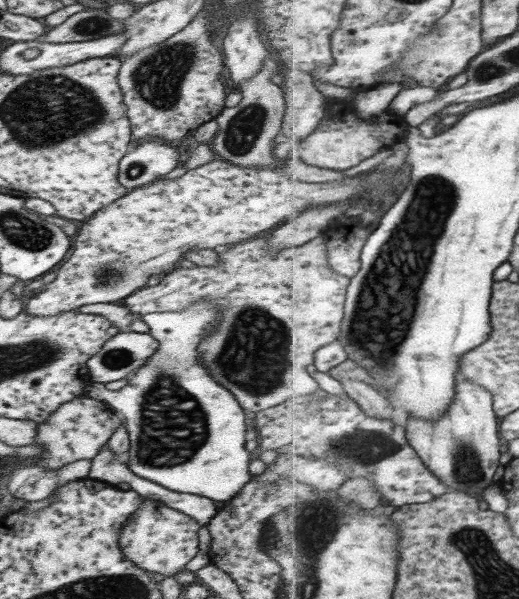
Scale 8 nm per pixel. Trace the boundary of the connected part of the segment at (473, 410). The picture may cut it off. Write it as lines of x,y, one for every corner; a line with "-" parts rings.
462,371
456,373
456,381
454,403
435,422
411,416
408,421
408,439
412,439
412,447
416,447
422,463
436,477
440,478
442,483
446,483
450,491
460,491
460,493
468,493
468,495
480,498
487,487
498,484
496,473
502,468
498,463
502,457
502,449
500,449
501,420
494,409
494,394
488,391
487,385
468,380

